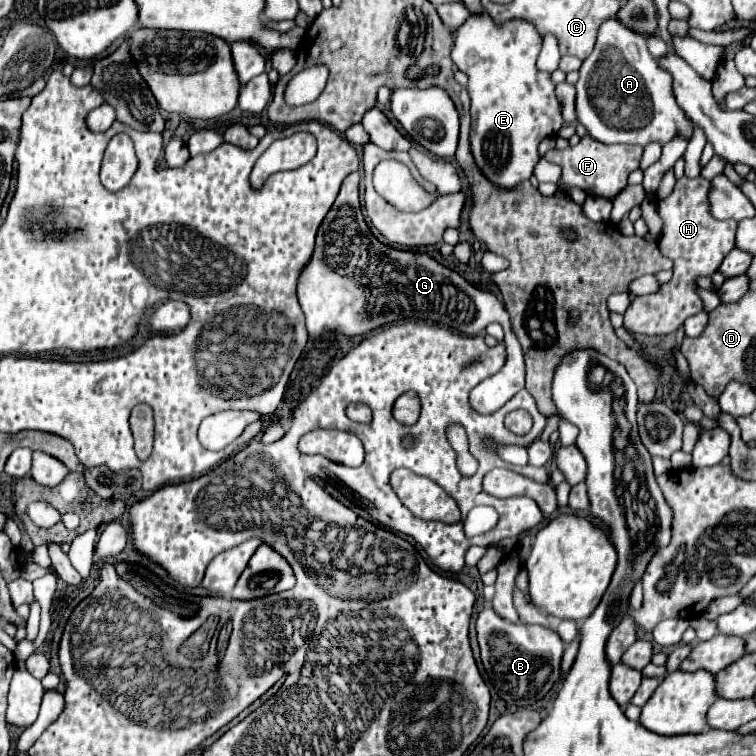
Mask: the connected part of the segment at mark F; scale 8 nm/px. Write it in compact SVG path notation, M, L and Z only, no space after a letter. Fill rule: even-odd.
M583 136L577 146L569 146L565 150L549 150L545 154L545 160L561 166L561 180L559 190L565 194L565 188L581 188L587 196L599 196L599 198L615 198L625 186L629 172L639 168L643 156L643 146L635 144L601 144L593 140L591 136Z

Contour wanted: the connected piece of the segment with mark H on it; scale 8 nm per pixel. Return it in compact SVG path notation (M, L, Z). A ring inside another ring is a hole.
M681 178L677 180L673 192L657 202L657 212L663 220L659 234L659 250L663 256L675 262L673 278L667 284L661 284L657 292L647 296L637 296L635 302L625 312L623 326L637 334L657 336L675 332L689 316L703 310L703 300L697 294L697 278L713 276L719 270L723 258L729 250L735 248L735 230L737 222L725 220L719 222L707 212L707 192L711 184L705 178Z

